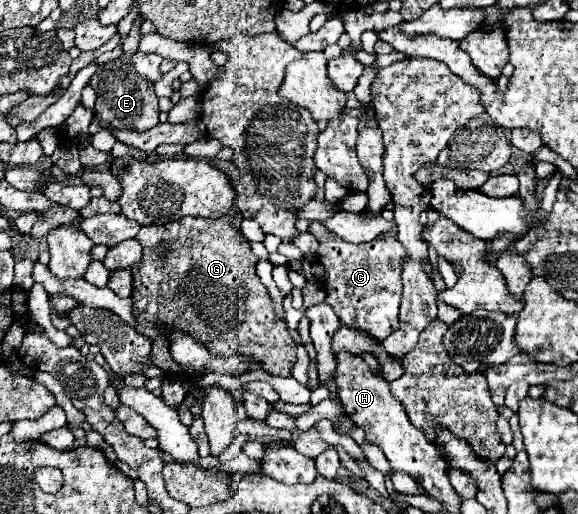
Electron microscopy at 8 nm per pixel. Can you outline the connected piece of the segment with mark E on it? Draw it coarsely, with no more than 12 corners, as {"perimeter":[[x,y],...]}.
{"perimeter":[[130,61],[100,65],[94,113],[112,129],[152,129],[154,87]]}

